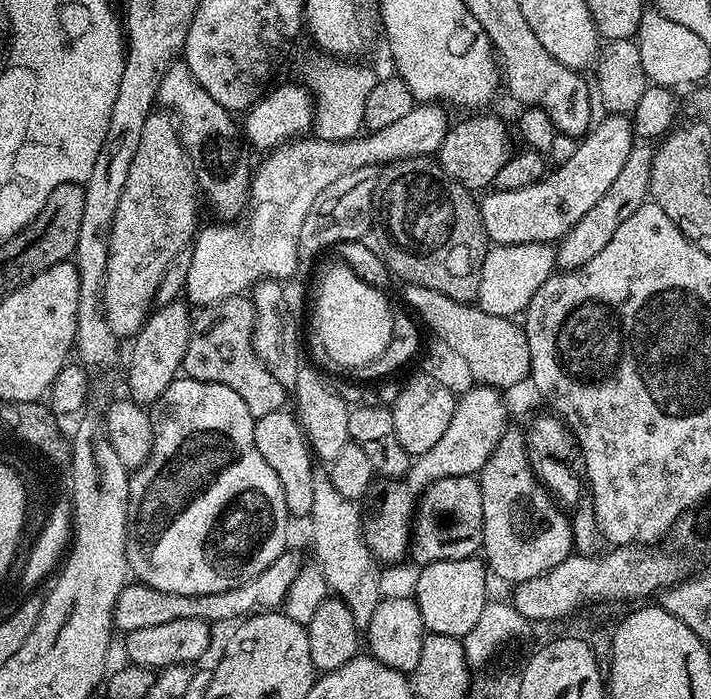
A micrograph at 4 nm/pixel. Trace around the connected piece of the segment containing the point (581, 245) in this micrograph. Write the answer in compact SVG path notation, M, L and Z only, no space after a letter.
M633 143L630 158L626 158L618 178L614 178L610 190L606 190L606 194L602 194L602 198L598 198L598 202L594 202L594 206L590 206L590 211L582 214L582 218L578 218L575 226L558 241L557 269L571 270L586 266L586 262L590 262L590 258L594 258L594 254L598 254L598 250L603 250L606 242L610 242L610 238L614 238L618 226L622 226L622 222L626 222L626 218L630 218L630 214L634 214L634 210L638 210L646 203L650 196L648 187L650 186L653 153L653 149L647 143Z

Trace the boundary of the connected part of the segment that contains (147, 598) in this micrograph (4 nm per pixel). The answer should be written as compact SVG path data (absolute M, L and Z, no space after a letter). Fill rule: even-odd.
M284 551L269 568L262 570L262 574L258 574L258 578L218 594L206 596L166 594L139 582L129 582L124 585L122 594L118 596L118 602L114 606L112 623L115 631L120 634L127 634L134 630L143 630L149 626L175 622L180 618L198 618L205 620L210 625L219 626L223 620L236 622L258 612L279 609L290 590L290 582L294 582L294 578L298 578L298 570L302 563L302 557L292 551Z

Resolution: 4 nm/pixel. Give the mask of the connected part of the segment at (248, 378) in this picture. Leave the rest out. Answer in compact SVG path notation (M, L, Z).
M244 294L231 296L217 304L201 307L199 312L192 321L183 375L189 380L230 386L230 390L246 402L246 410L250 410L254 417L281 411L285 407L286 389L278 378L274 378L274 374L270 374L270 370L266 370L252 345L256 311L251 299Z

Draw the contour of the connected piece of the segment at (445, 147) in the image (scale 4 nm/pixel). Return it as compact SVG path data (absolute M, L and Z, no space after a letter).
M472 114L469 120L460 120L457 124L455 121L449 127L438 153L440 169L470 190L487 189L495 181L498 170L502 170L502 166L506 166L508 159L514 155L507 126L496 116L484 115L488 114Z

